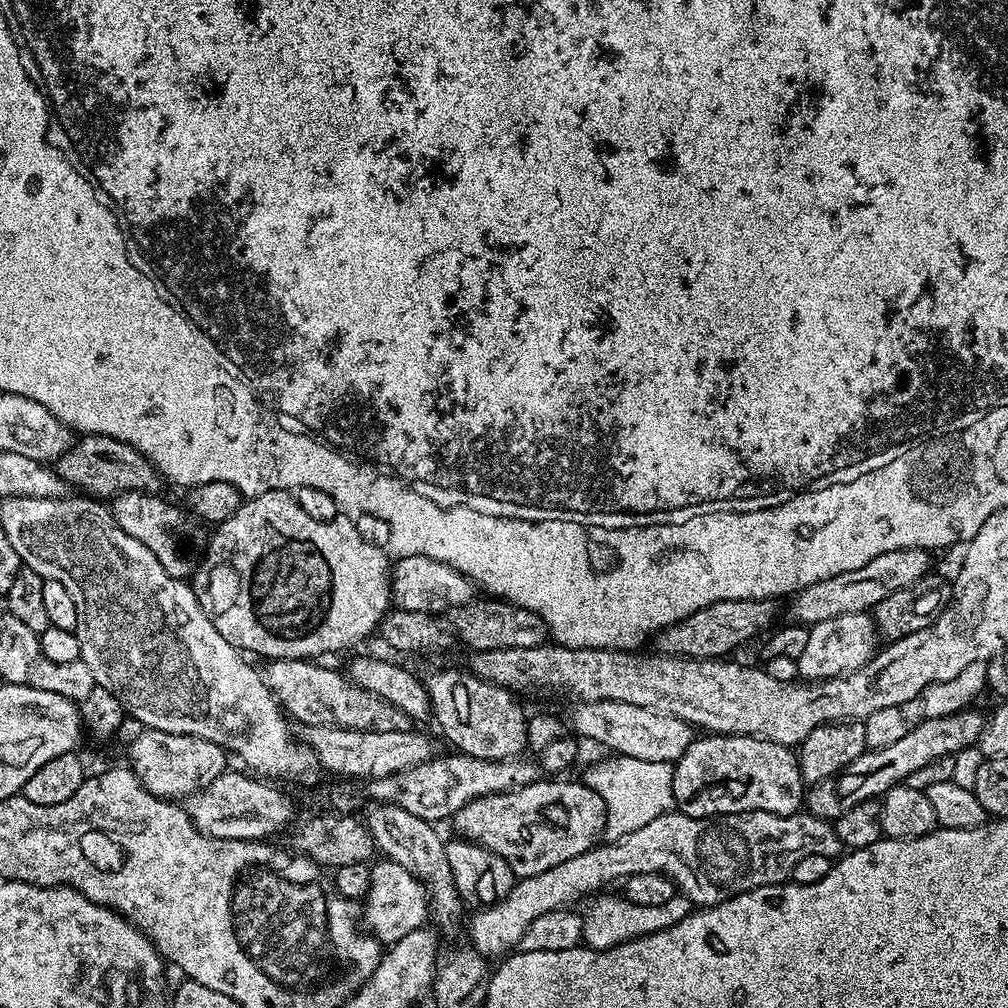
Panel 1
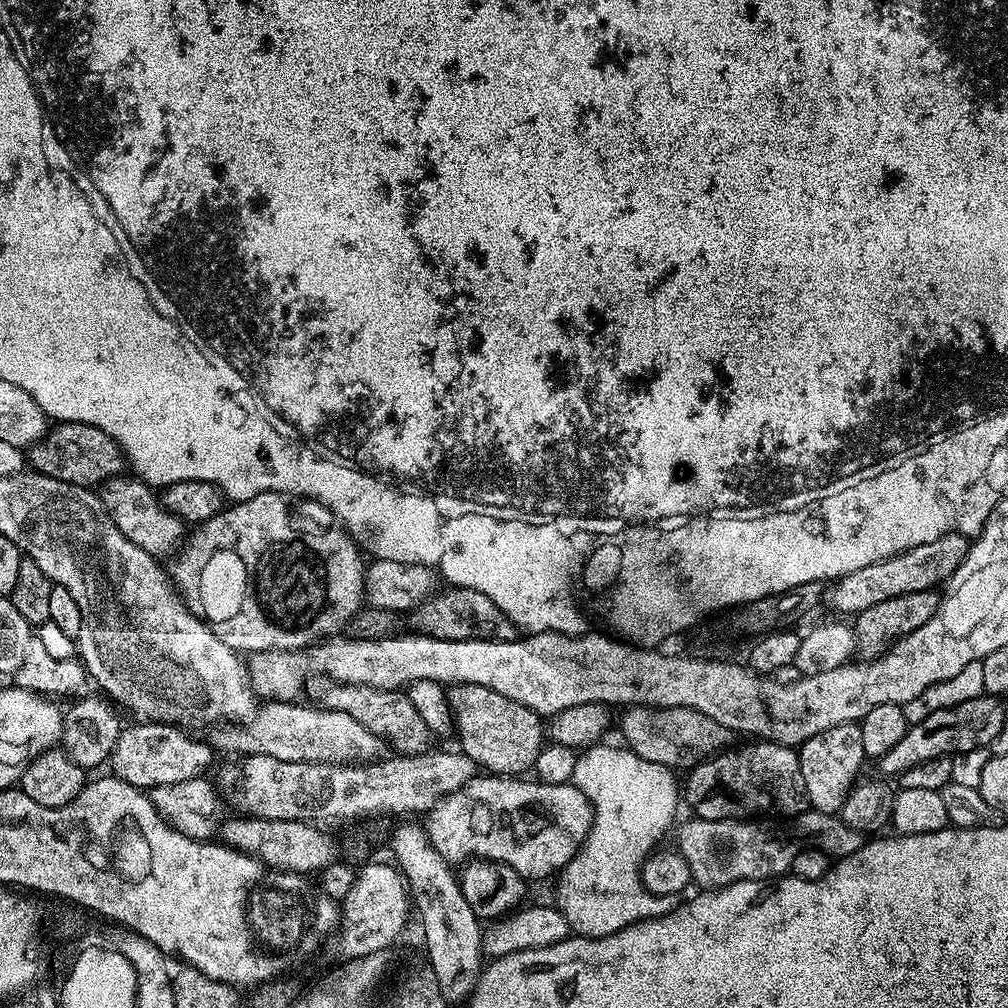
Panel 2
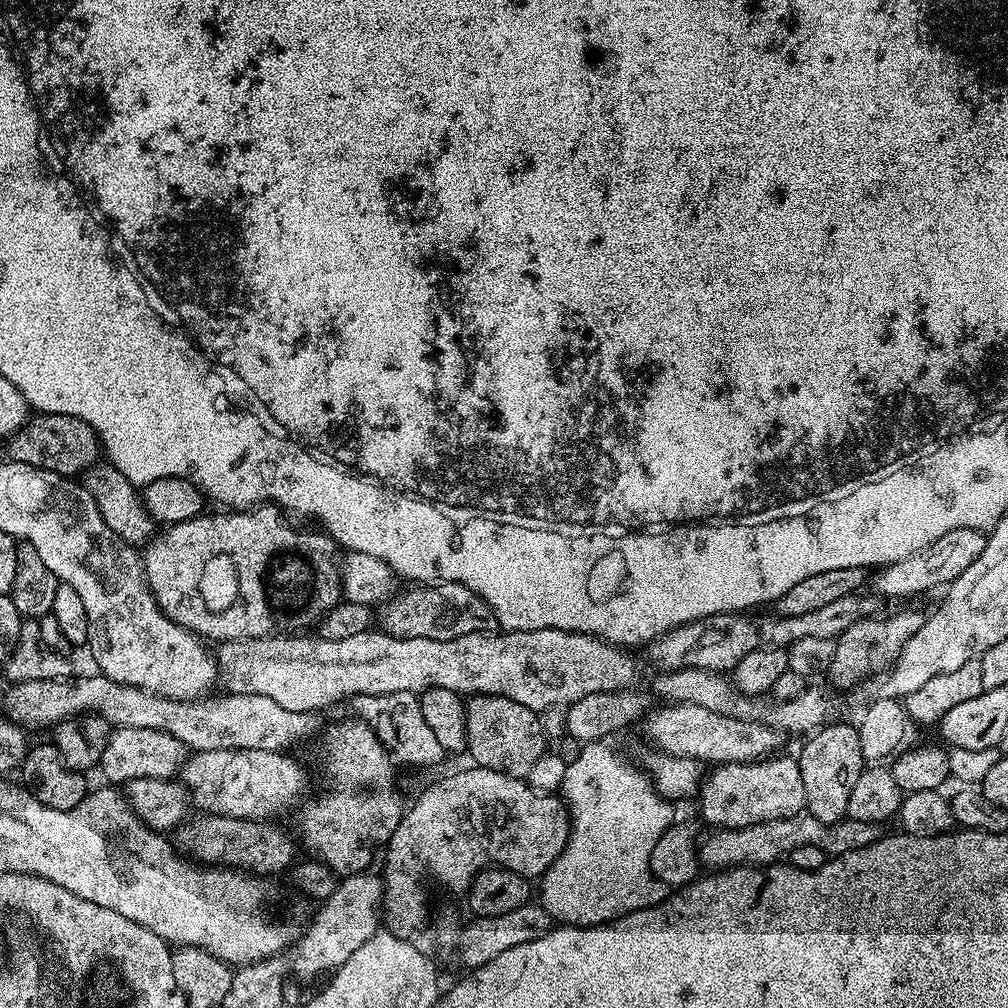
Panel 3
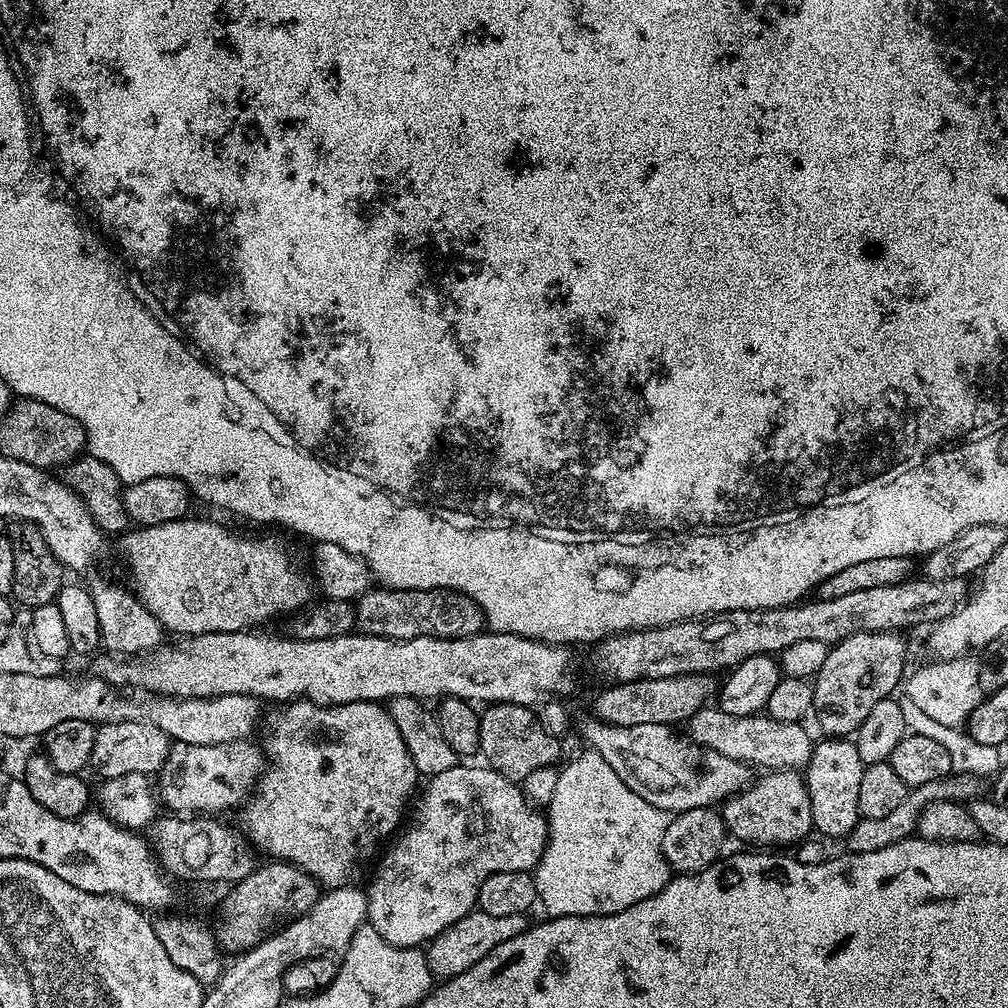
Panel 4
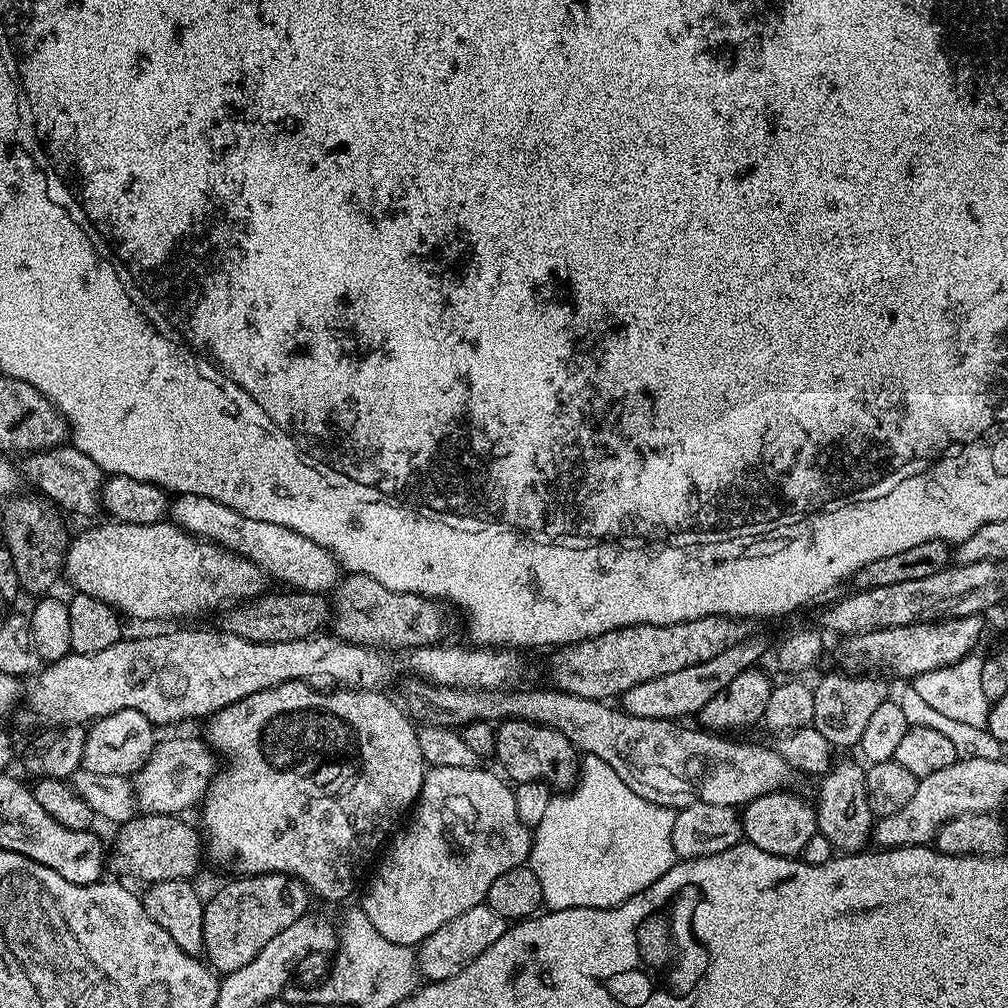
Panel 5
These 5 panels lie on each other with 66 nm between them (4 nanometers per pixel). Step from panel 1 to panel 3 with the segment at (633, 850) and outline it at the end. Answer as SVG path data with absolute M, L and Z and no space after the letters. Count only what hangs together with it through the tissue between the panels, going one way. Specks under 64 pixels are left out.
M801 814L786 820L762 822L745 828L716 828L708 837L698 844L698 860L708 870L726 868L743 868L745 866L767 866L780 861L798 846L818 846L825 857L831 858L850 854L850 850L862 850L862 846L870 846L879 840L882 828L879 824L860 822L845 818L836 824L823 824L818 818Z

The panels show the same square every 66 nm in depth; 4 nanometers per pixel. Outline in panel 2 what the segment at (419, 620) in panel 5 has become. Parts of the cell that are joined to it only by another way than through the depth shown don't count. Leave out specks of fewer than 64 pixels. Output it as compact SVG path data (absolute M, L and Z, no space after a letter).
M445 587L426 597L423 602L407 613L406 620L412 623L411 631L421 636L433 636L443 640L515 640L518 628L510 618L478 590L469 588Z

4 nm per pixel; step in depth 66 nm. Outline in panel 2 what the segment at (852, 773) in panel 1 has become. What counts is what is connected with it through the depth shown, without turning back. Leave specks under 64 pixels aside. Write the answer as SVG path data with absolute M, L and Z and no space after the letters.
M985 694L978 698L970 698L960 705L930 713L928 717L908 727L901 740L875 761L877 770L881 772L879 775L884 778L898 778L906 770L910 770L910 766L930 762L930 758L955 757L975 748L987 749L998 730L1002 730L1002 722L1006 718L1004 704L1003 699Z

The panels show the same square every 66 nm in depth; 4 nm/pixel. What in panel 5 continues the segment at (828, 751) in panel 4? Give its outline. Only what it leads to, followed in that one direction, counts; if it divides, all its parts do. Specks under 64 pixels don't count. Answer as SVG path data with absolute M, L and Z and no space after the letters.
M844 760L841 764L833 763L828 771L819 777L820 789L816 792L816 800L814 799L816 826L840 854L861 851L872 835L874 815L867 804L864 775L863 767L859 768L852 760Z

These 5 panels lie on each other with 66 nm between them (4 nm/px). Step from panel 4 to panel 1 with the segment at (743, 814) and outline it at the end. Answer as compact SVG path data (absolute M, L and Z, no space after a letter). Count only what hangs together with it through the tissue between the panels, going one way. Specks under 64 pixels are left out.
M700 734L674 763L672 799L675 807L688 816L707 818L739 812L769 812L791 816L801 811L806 800L806 781L800 772L797 753L789 745L753 736L721 736Z

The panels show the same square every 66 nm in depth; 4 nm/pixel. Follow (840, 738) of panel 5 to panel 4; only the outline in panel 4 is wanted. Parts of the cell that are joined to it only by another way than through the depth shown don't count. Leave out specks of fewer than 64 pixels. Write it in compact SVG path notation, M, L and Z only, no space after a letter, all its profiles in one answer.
M899 631L859 632L831 645L812 686L812 712L816 724L828 738L852 738L866 722L870 710L878 702L889 699L905 679L904 663L908 660L908 644Z

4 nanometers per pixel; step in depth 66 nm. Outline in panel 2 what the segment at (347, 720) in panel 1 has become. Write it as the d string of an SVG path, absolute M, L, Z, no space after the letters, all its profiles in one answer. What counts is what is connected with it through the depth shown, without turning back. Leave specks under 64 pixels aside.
M316 678L307 685L306 692L316 699L313 701L319 707L350 714L354 722L362 722L362 726L366 726L366 730L370 730L375 736L383 738L387 743L389 740L399 755L416 756L420 752L429 751L431 744L428 743L433 743L431 730L427 728L425 722L422 722L421 715L403 691L361 684L337 684L334 680Z

